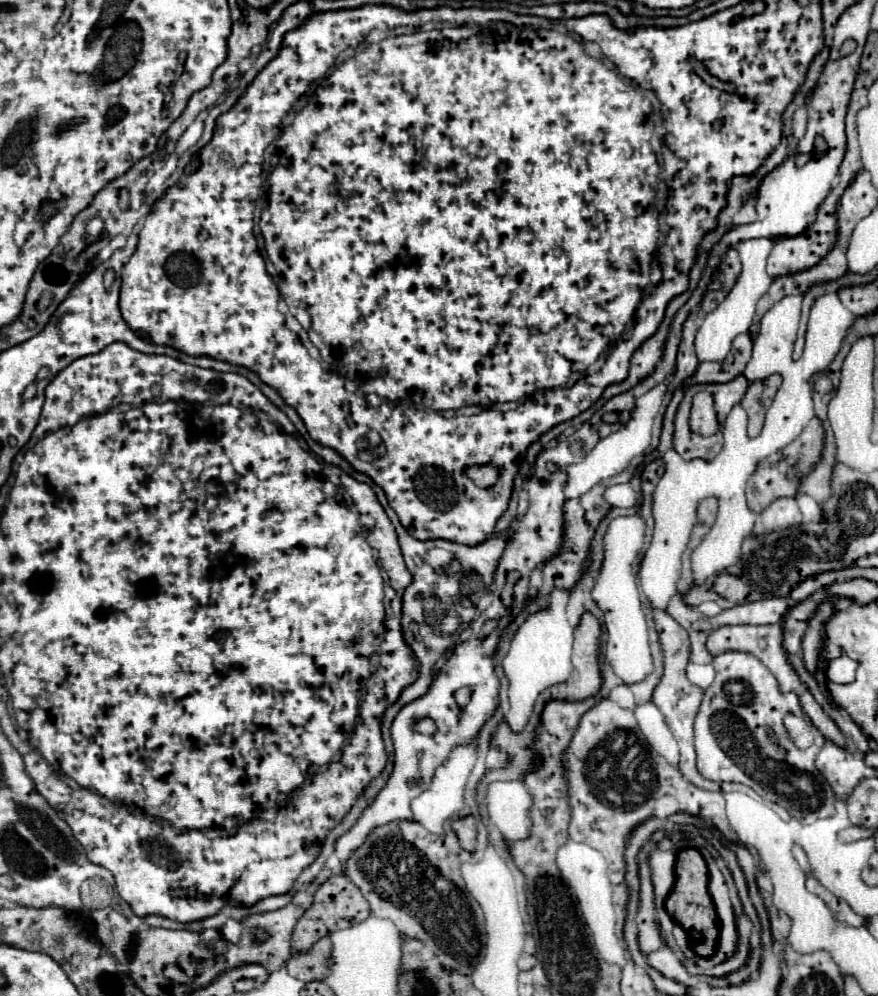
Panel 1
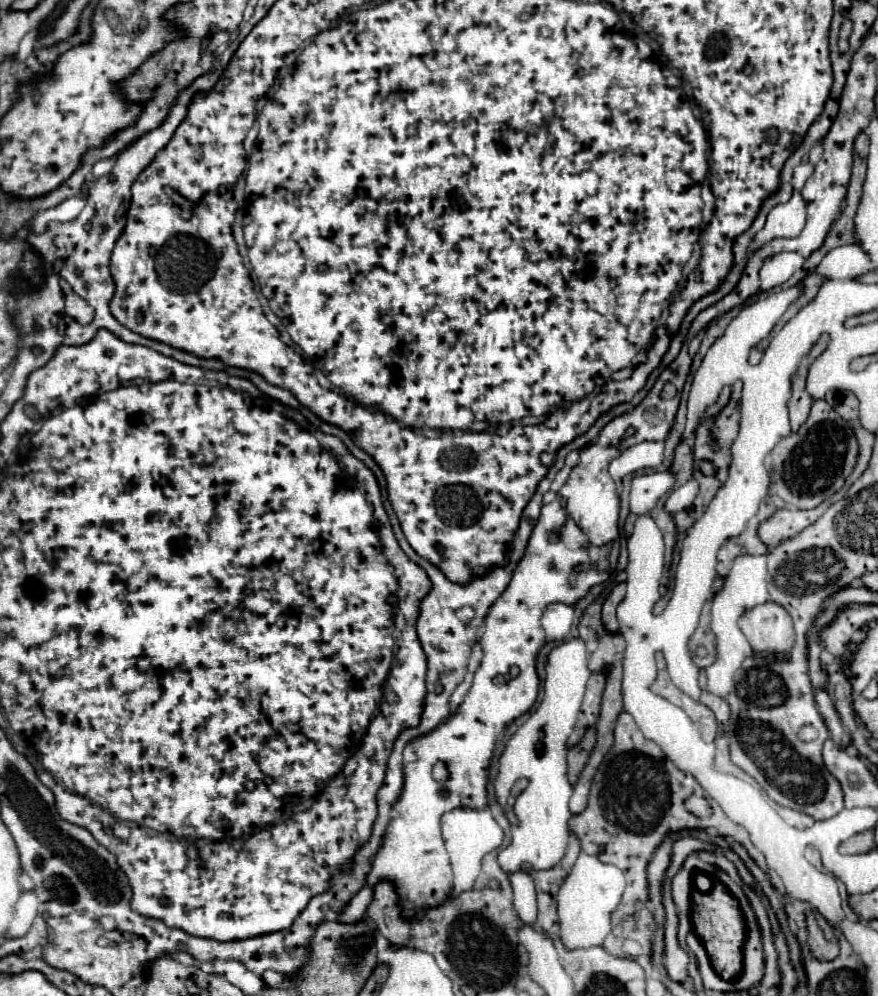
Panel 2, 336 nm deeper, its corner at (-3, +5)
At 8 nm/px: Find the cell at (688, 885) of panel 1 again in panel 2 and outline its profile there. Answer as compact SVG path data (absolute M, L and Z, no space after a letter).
M713 881L711 891L707 891L707 893L701 893L699 889L695 889L691 893L691 901L693 901L691 923L693 923L693 929L699 937L699 941L707 949L713 969L723 979L737 977L743 967L741 949L743 949L743 941L745 941L745 923L743 923L743 915L741 915L737 899L725 889L725 885L721 881Z

